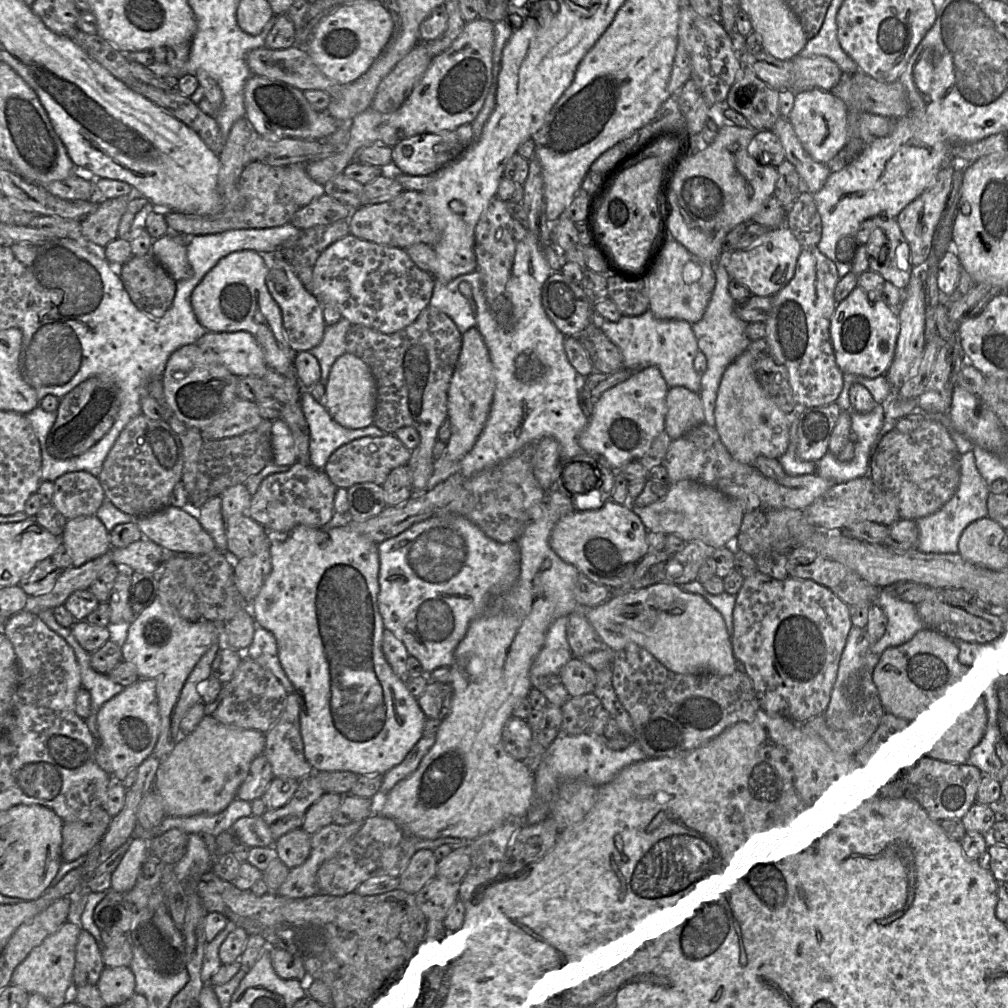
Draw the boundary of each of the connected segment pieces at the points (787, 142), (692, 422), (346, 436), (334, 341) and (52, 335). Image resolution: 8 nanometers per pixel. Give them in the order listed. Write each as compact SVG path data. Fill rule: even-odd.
M781 116L771 130L779 137L786 159L795 166L807 191L814 195L824 186L831 166L814 160L806 152L787 117Z
M685 387L669 388L666 406L665 431L672 440L682 437L692 428L705 423L700 395Z
M303 389L300 404L310 431L310 465L317 469L324 470L331 454L355 439L394 435L373 424L358 429L343 427L332 418L325 406L314 399L308 389Z
M344 317L334 325L327 325L322 341L309 352L316 357L321 367L320 382L326 385L334 362L346 353L346 334L351 322Z
M286 223L284 225L271 227L271 228L247 228L247 229L238 229L238 230L228 230L228 231L224 231L224 232L220 232L216 234L194 235L187 246L187 259L193 270L193 275L189 279L176 281L176 293L175 293L173 303L171 307L166 311L166 313L162 315L161 317L154 317L154 316L146 315L134 305L127 291L124 288L122 279L119 276L117 268L114 268L105 259L104 248L92 242L88 242L84 239L74 240L70 238L56 238L56 239L49 240L42 245L38 245L37 256L33 264L28 267L29 272L30 272L30 303L29 303L29 306L27 307L23 320L19 324L19 329L22 332L22 347L21 347L20 355L18 358L18 369L23 380L35 390L37 397L39 399L39 405L40 405L40 401L46 395L50 394L50 395L54 395L58 399L62 399L66 394L68 394L71 390L73 390L80 383L87 380L88 378L96 377L96 376L107 377L111 381L114 381L120 389L120 408L110 430L96 444L90 447L83 454L77 457L70 458L70 459L66 459L66 460L55 459L48 453L46 449L46 438L53 424L55 423L58 411L56 410L52 412L47 412L43 410L40 406L38 406L34 410L29 412L28 414L25 414L27 420L32 426L36 434L36 437L39 441L39 445L41 449L41 458L42 458L42 465L41 465L42 481L53 482L58 477L62 476L63 474L68 473L68 472L74 472L74 471L86 471L98 478L99 474L101 473L103 463L109 451L111 450L112 446L114 445L115 441L117 440L119 434L121 433L121 431L129 423L129 421L131 421L137 415L141 414L141 399L145 395L147 395L148 384L152 380L162 377L163 371L165 369L165 365L170 355L173 352L175 352L177 349L181 348L182 346L185 346L188 344L194 344L200 337L202 337L203 335L205 335L205 333L208 332L197 320L191 306L191 294L194 288L201 282L201 280L208 273L208 271L212 269L221 258L227 256L228 254L235 251L241 251L241 250L254 250L258 253L278 253L278 249L281 246L281 244L285 240L296 236L299 232L300 232L299 228L295 227L294 225L290 223Z

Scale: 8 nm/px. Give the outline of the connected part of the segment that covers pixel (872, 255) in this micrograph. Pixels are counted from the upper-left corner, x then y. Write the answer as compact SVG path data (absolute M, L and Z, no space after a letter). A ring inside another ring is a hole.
M874 217L877 238L869 238L865 244L869 270L880 274L900 290L905 290L914 268L909 244L896 218Z

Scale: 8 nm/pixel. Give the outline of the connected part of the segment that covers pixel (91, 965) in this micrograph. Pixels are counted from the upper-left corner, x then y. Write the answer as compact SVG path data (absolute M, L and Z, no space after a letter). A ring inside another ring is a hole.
M81 929L75 950L73 988L96 985L104 967L101 951L95 938Z

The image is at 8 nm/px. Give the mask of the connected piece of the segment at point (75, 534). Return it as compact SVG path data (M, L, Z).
M96 515L67 520L61 540L72 557L74 567L105 554L112 547L109 532Z

